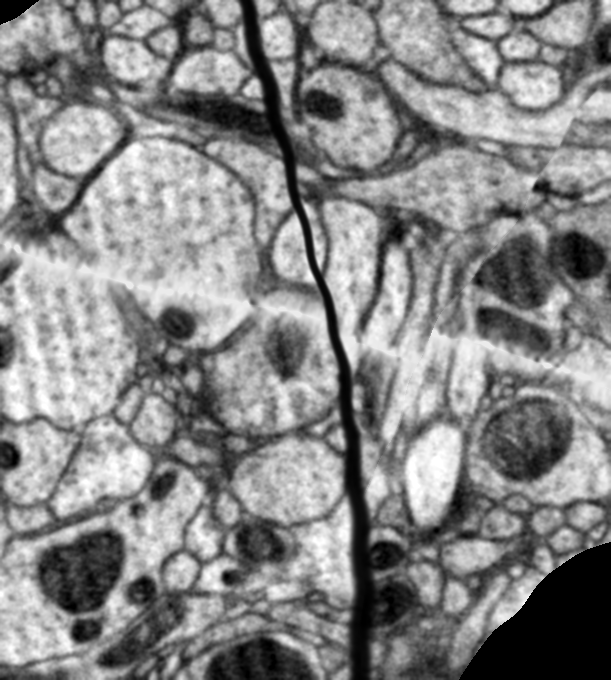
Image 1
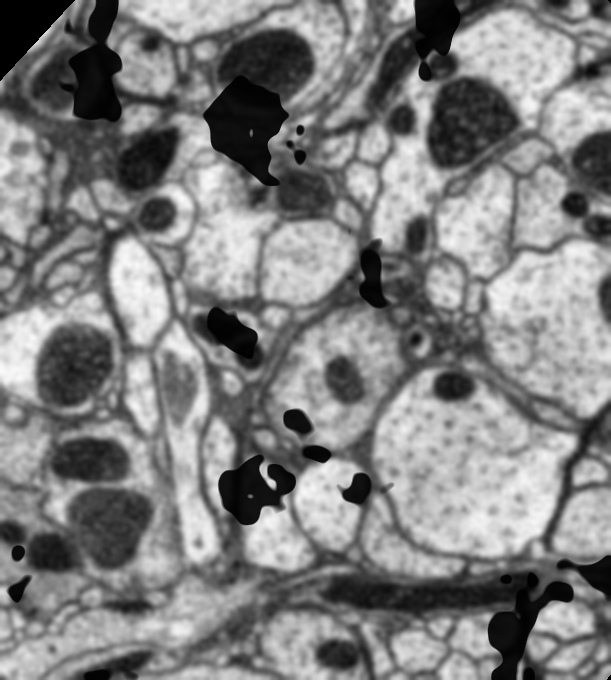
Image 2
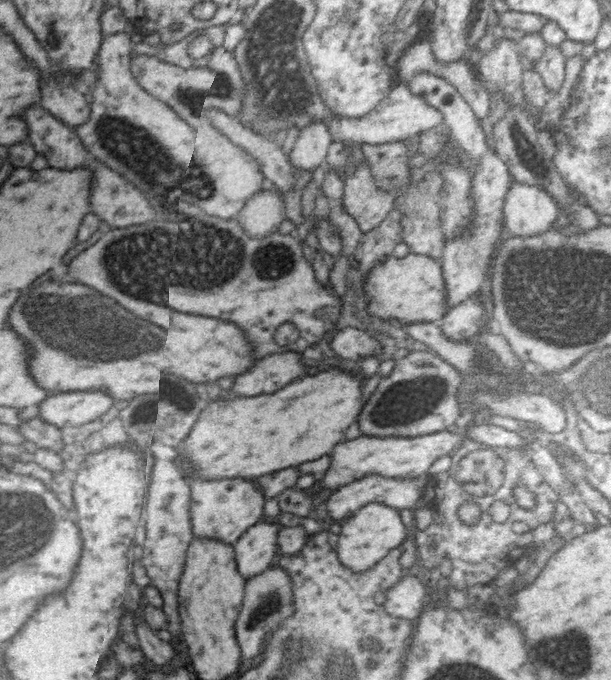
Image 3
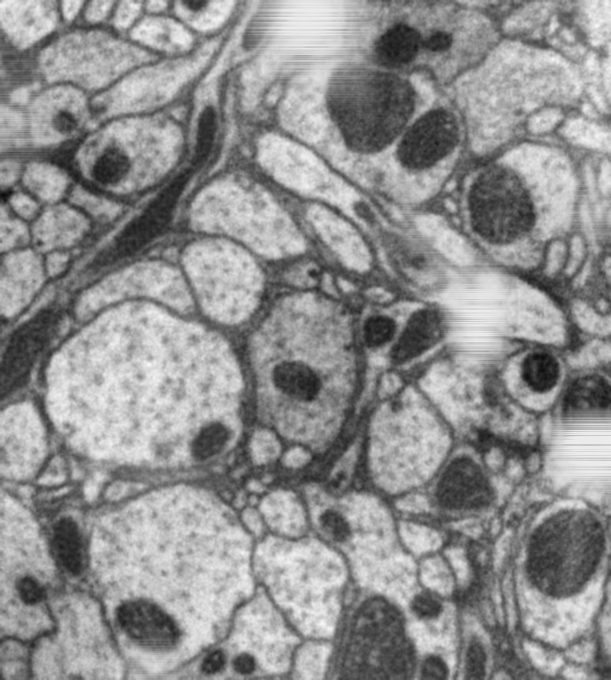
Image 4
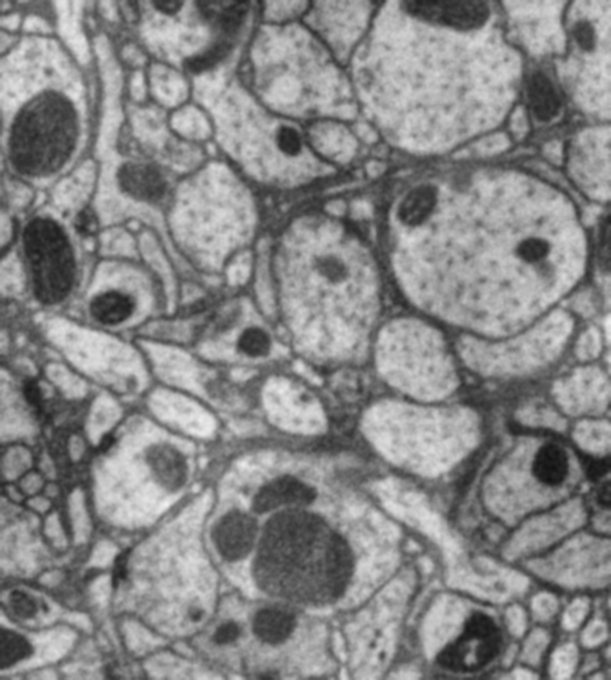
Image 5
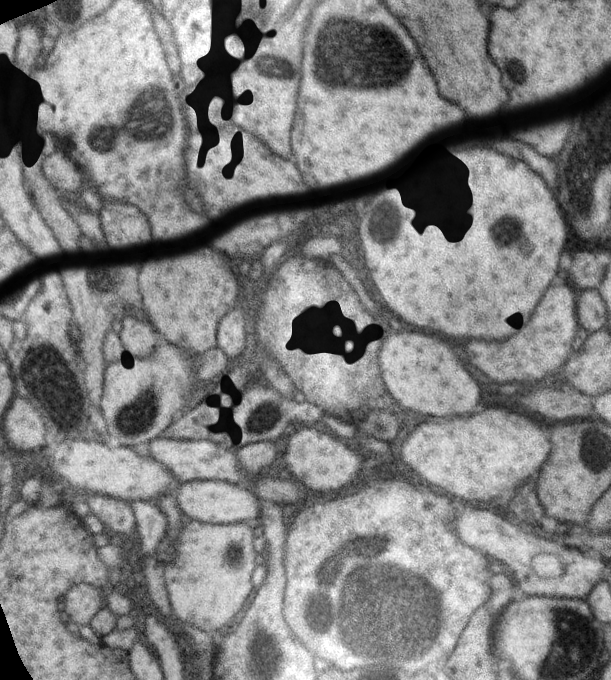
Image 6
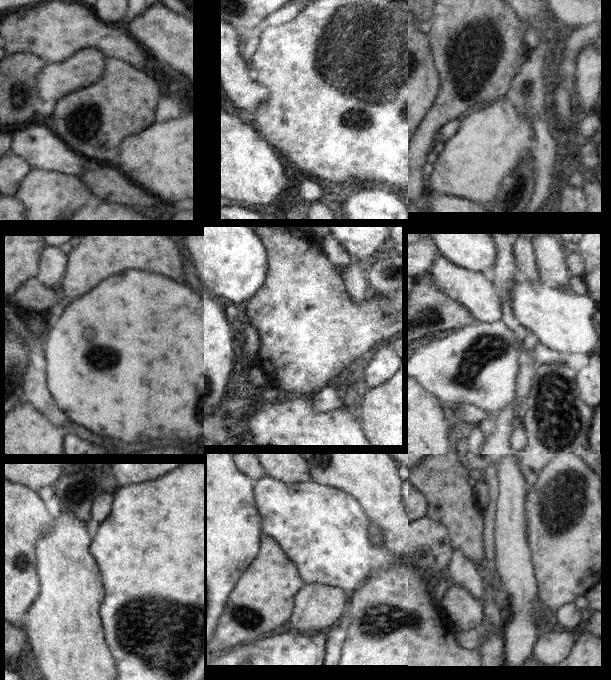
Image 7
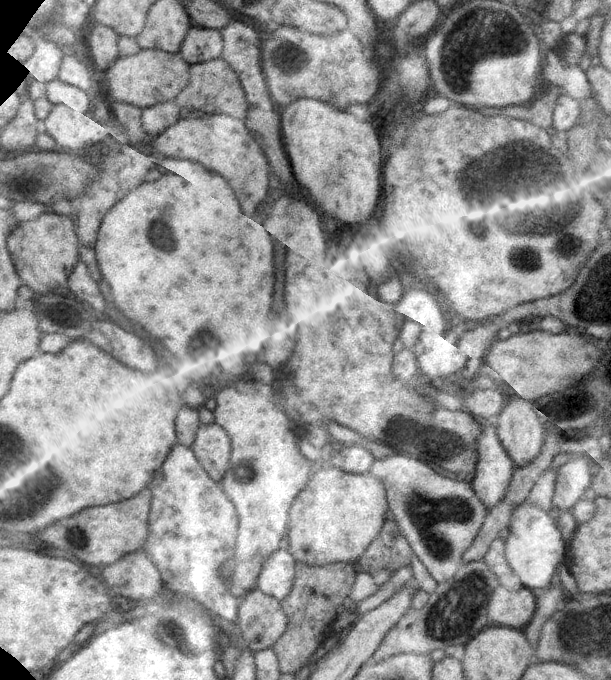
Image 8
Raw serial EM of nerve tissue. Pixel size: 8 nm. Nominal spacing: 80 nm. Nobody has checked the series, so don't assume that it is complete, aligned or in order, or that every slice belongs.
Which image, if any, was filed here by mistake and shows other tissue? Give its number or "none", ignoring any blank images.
3

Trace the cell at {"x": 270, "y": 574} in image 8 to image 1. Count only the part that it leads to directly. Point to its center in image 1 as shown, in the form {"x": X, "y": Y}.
{"x": 204, "y": 538}

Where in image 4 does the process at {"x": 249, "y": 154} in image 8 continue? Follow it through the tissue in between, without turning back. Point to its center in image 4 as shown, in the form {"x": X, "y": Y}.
{"x": 163, "y": 283}

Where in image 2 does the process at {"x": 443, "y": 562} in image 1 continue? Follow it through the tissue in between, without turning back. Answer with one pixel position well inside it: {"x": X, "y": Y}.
{"x": 82, "y": 236}

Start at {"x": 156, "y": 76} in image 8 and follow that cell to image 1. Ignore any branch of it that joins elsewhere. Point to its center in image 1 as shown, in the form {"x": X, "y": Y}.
{"x": 200, "y": 71}

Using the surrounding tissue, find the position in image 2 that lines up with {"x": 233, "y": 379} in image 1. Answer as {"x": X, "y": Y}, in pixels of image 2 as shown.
{"x": 386, "y": 348}

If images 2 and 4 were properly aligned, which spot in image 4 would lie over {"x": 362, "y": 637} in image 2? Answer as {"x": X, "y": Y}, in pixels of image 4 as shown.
{"x": 105, "y": 200}

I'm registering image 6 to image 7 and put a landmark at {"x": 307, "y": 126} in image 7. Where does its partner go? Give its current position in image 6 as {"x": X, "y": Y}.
{"x": 415, "y": 522}

